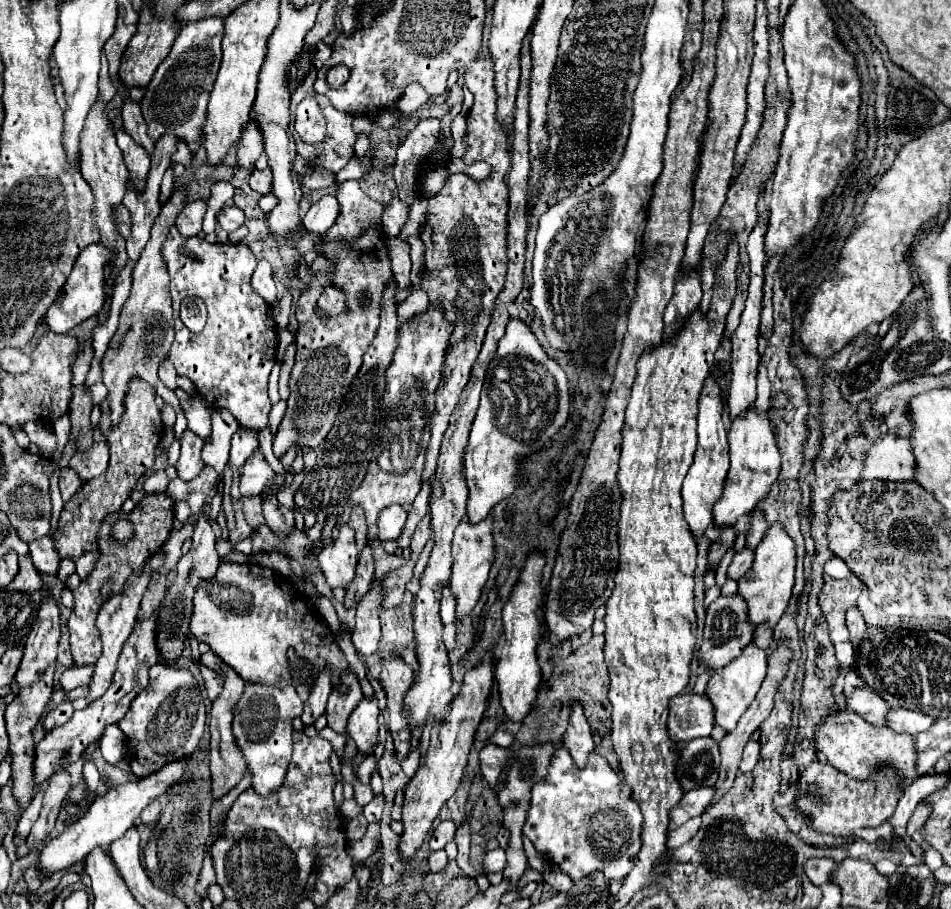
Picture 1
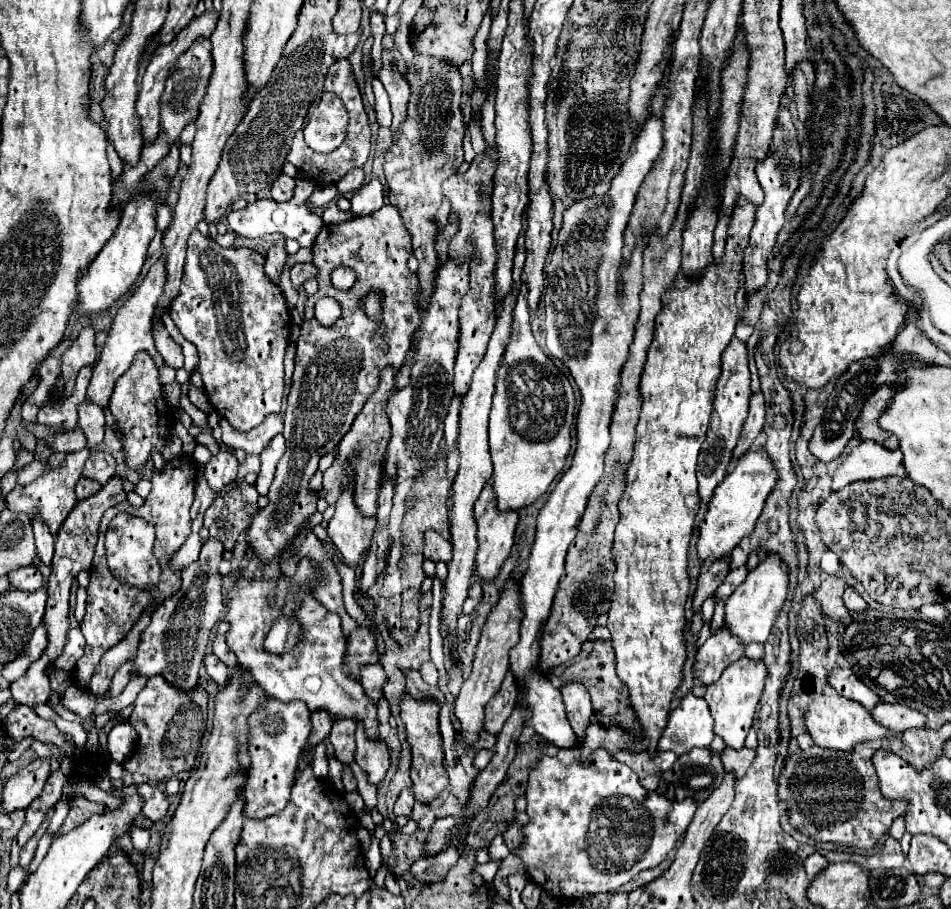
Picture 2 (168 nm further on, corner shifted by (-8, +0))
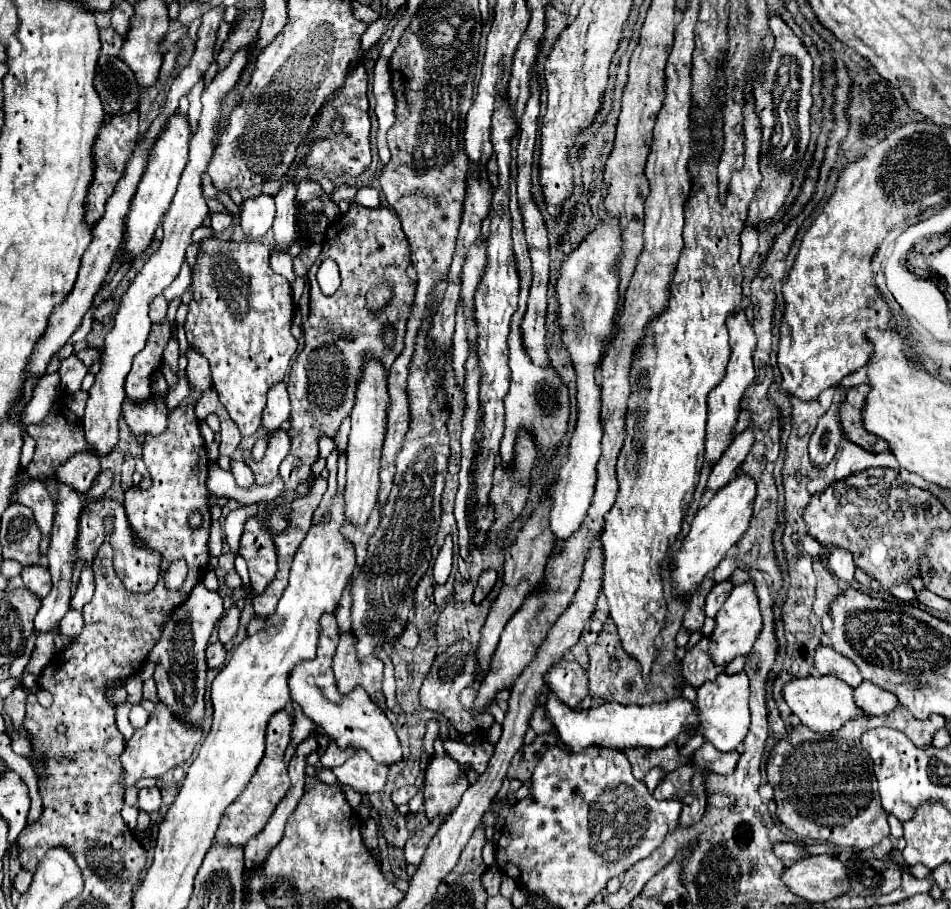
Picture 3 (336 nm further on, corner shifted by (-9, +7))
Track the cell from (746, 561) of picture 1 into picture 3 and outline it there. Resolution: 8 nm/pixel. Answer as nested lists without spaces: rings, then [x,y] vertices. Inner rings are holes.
[[[730,579],[720,581],[720,583],[716,583],[716,585],[712,587],[712,591],[706,595],[706,607],[704,607],[706,617],[716,617],[718,609],[720,609],[720,607],[722,607],[722,603],[726,601],[726,597],[730,595],[732,587],[734,587],[734,585],[732,585],[732,581],[730,581]]]

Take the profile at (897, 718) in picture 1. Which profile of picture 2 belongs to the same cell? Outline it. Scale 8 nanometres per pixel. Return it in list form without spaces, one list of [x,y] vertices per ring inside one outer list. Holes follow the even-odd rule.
[[[881,702],[877,704],[871,712],[873,720],[885,728],[889,728],[891,732],[905,732],[909,728],[923,728],[925,726],[925,716],[917,710],[911,710],[903,704],[887,704]]]

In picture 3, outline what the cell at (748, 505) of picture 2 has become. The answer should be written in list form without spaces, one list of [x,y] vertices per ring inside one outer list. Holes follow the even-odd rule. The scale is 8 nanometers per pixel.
[[[736,475],[724,489],[718,489],[710,503],[702,507],[690,527],[688,537],[682,543],[682,549],[674,557],[672,571],[672,587],[674,593],[688,595],[698,587],[698,583],[716,569],[716,565],[724,559],[726,551],[736,545],[736,541],[746,533],[752,519],[752,499],[756,499],[756,479],[750,475]]]

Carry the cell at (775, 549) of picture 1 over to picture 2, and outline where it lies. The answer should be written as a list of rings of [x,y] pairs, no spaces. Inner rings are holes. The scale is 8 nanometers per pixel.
[[[765,556],[755,570],[751,570],[745,578],[745,582],[731,594],[731,598],[725,602],[725,628],[739,638],[743,646],[757,642],[765,644],[775,620],[777,612],[785,604],[787,598],[787,570],[783,568],[783,562],[779,556]]]

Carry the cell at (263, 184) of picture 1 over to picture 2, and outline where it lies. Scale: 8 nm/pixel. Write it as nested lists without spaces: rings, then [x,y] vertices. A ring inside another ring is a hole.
[[[281,174],[279,180],[271,188],[271,196],[273,196],[273,200],[287,202],[287,200],[293,198],[293,188],[295,188],[295,180],[289,178],[289,176],[285,176],[285,174]]]

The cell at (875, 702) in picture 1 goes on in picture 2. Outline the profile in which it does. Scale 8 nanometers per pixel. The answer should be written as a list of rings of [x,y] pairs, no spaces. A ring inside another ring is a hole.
[[[833,668],[827,676],[827,682],[837,690],[837,694],[863,704],[867,710],[881,702],[881,698],[871,688],[867,688],[849,668]]]

